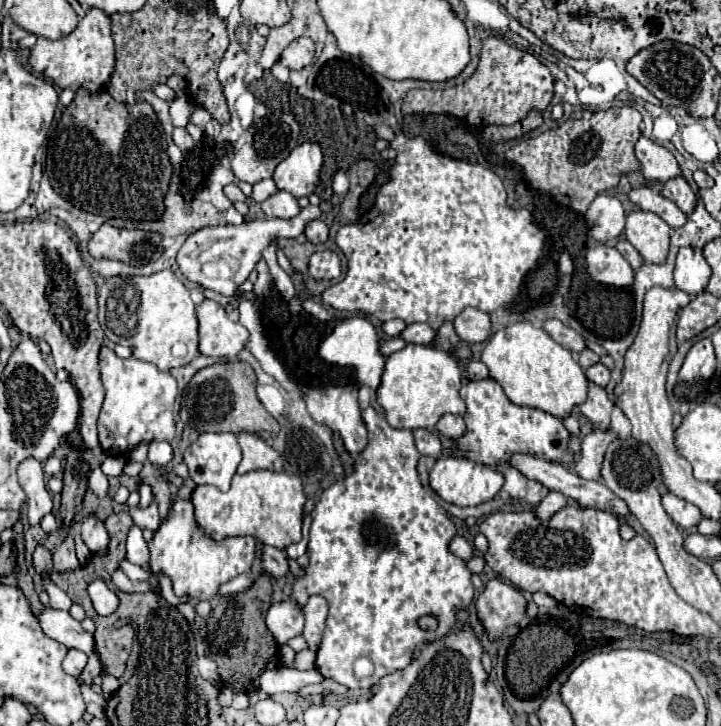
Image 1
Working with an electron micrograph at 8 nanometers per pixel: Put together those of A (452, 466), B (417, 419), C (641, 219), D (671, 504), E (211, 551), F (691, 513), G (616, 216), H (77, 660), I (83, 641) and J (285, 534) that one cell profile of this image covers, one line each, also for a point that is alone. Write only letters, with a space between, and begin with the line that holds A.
A
B
C
D F
E
G
H
I
J

